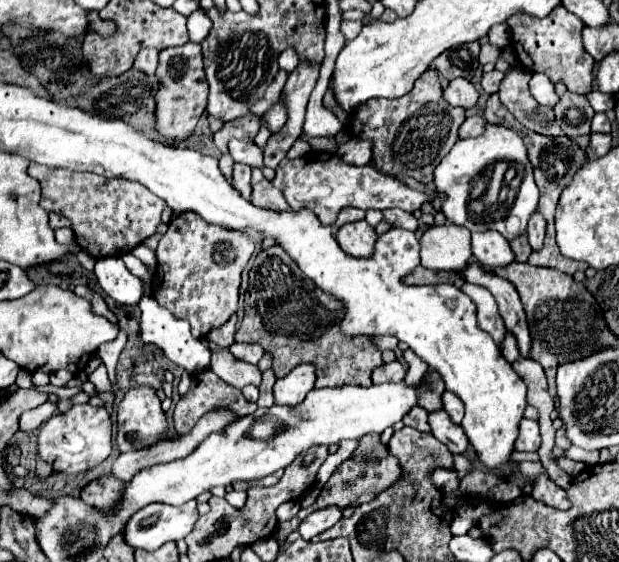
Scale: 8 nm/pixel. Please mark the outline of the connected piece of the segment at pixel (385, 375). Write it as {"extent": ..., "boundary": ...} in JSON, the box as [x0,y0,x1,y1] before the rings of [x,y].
{"extent":[372,361,406,385],"boundary":[[[394,361],[394,363],[388,363],[388,365],[382,365],[378,367],[374,373],[372,373],[372,381],[378,385],[378,383],[398,383],[398,381],[404,381],[406,377],[406,369],[400,361]]]}

